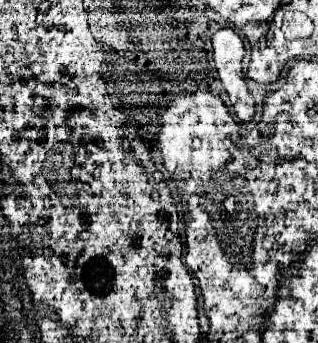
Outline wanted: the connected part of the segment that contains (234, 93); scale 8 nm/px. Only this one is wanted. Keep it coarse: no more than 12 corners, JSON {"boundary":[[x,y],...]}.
{"boundary":[[213,35],[213,61],[235,115],[249,121],[255,101],[243,79],[243,41]]}

